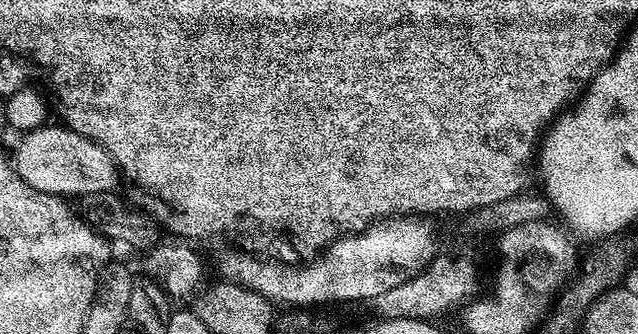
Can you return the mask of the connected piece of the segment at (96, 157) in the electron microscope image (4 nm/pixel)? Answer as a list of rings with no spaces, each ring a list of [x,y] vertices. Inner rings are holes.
[[[41,126],[23,133],[16,144],[16,172],[34,190],[51,196],[79,198],[86,194],[113,191],[118,169],[106,149],[63,126]],[[73,196],[73,197],[72,197]]]

